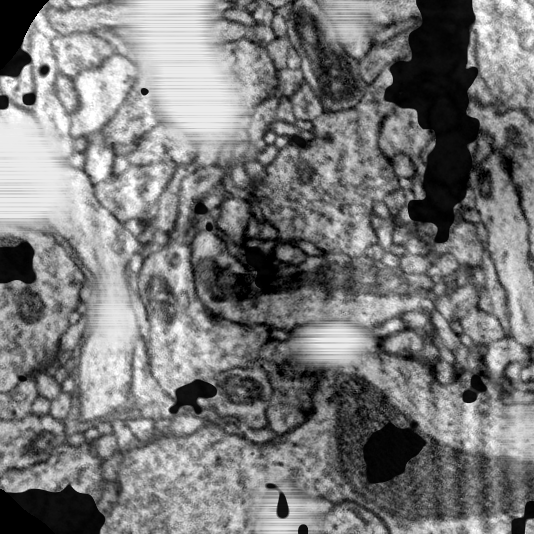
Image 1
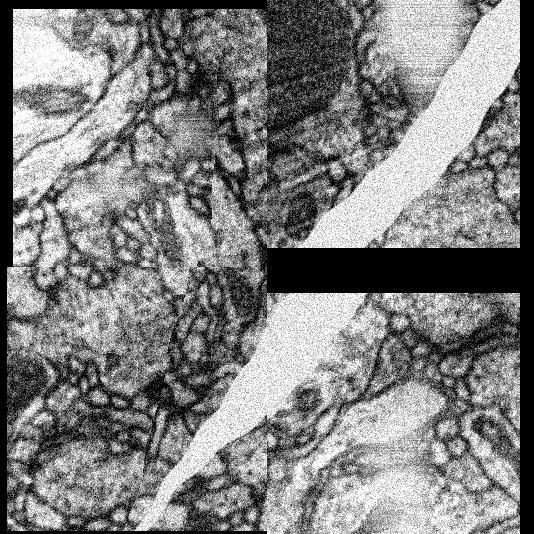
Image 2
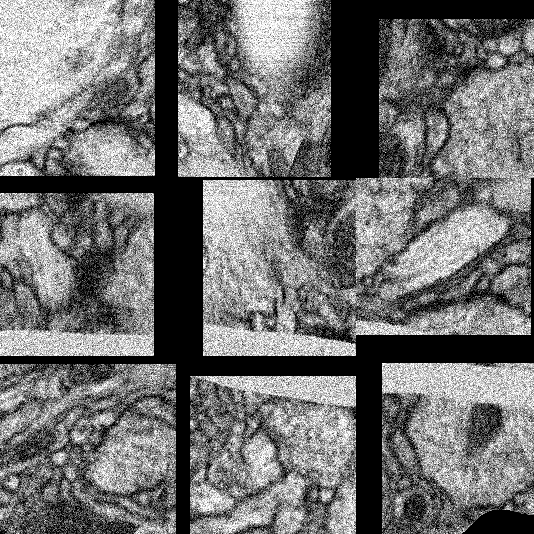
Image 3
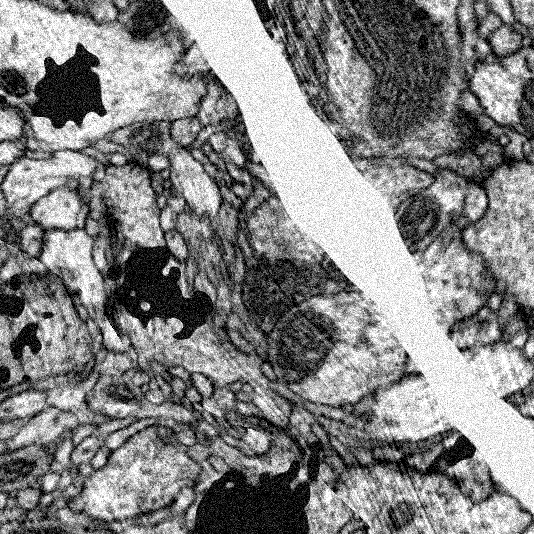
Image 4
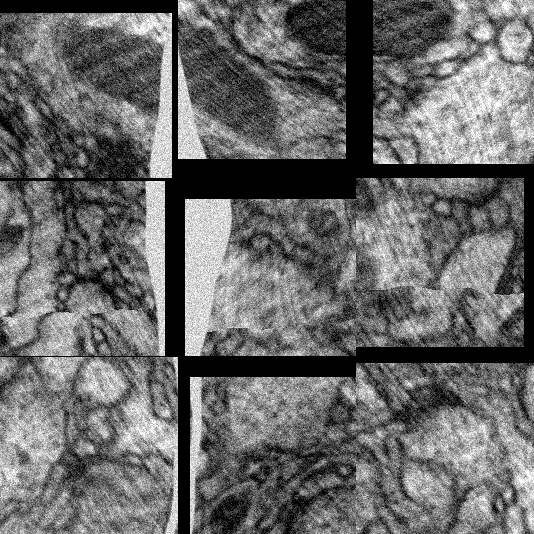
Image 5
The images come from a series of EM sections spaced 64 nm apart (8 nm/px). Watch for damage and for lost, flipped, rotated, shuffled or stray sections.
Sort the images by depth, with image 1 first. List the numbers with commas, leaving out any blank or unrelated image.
1, 2, 5, 3, 4

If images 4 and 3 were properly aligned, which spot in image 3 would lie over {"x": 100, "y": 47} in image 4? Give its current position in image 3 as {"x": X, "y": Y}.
{"x": 54, "y": 10}

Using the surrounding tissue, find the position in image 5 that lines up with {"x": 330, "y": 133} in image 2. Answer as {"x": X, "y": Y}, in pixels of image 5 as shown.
{"x": 311, "y": 118}

